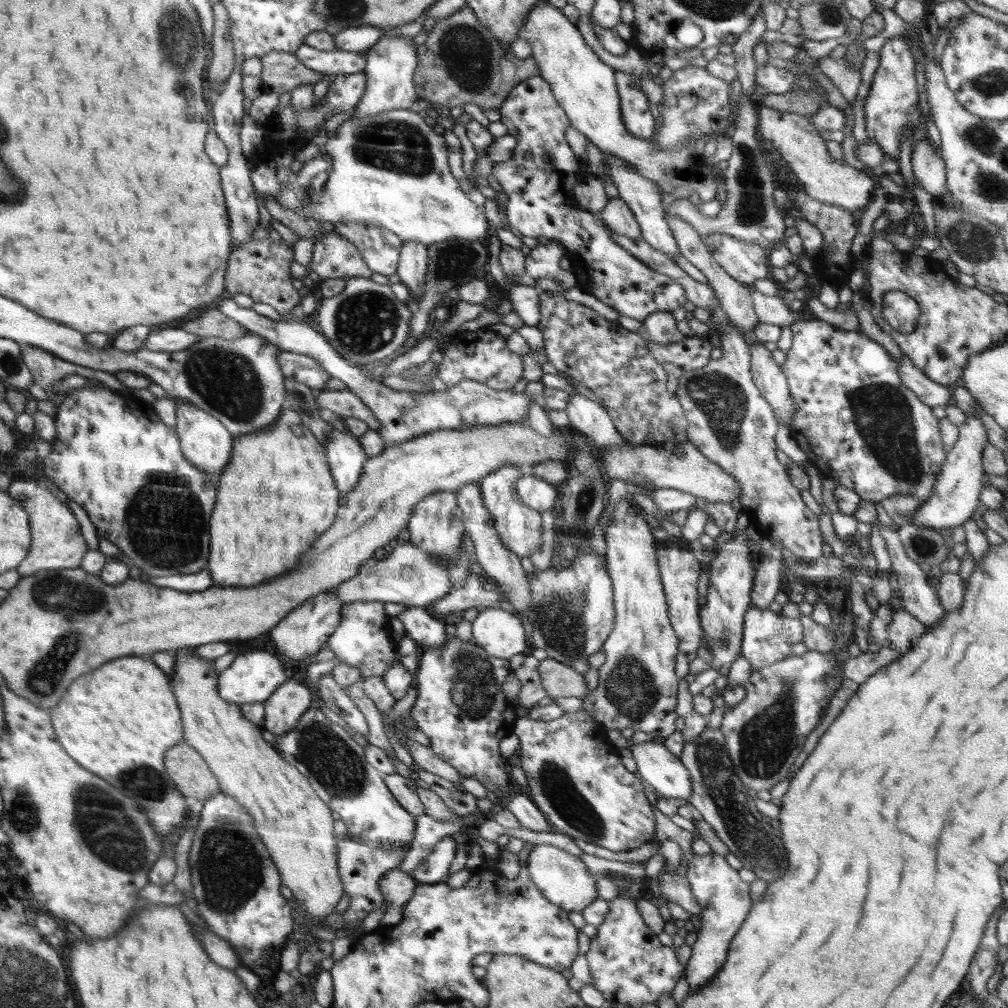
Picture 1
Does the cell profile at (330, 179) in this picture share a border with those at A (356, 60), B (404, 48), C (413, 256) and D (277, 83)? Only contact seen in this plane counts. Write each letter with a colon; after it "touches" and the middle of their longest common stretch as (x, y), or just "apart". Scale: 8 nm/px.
A: apart
B: touches (381, 111)
C: touches (417, 241)
D: apart

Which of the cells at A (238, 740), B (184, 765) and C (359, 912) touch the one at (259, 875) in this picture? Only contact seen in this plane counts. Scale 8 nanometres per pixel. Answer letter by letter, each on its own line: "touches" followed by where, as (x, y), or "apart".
A: touches (254, 828)
B: touches (211, 797)
C: apart

